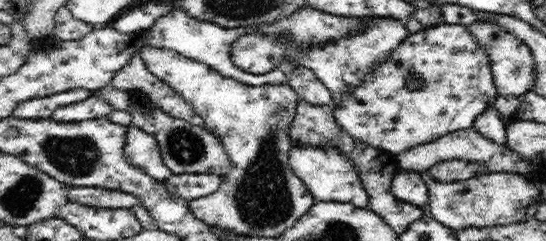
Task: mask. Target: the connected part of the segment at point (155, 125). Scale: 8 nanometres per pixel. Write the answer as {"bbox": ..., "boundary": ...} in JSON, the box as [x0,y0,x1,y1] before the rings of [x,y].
{"bbox":[97,85,232,177],"boundary":[[[110,85],[97,92],[99,95],[102,93],[109,100],[109,103],[114,105],[114,109],[126,109],[133,114],[131,124],[153,136],[157,146],[159,146],[162,162],[165,167],[169,168],[169,171],[188,174],[211,174],[220,177],[225,177],[229,173],[232,167],[230,157],[225,151],[224,143],[213,133],[169,116],[161,111],[155,103],[152,103],[149,96],[144,93],[119,91],[110,87]]]}

